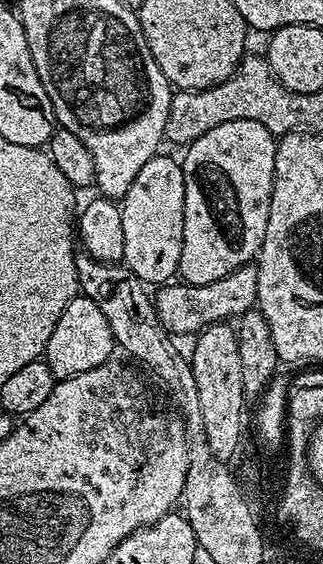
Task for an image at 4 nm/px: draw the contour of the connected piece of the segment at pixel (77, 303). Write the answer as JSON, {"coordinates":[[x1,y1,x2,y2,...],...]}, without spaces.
{"coordinates":[[77,293,70,305,66,305,62,317,58,317,58,325,54,325,54,333,50,333,50,341,42,358,59,381,78,373,86,373,86,369,98,369,98,365,113,358,112,351,115,347,116,338,110,333,110,321,106,321,102,309,98,309,98,305,90,301,90,297]]}

